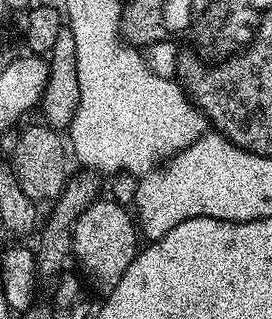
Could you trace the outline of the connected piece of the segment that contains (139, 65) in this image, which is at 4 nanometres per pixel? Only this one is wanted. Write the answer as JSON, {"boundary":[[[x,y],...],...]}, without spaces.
{"boundary":[[[93,28],[88,35],[75,39],[78,89],[75,92],[77,107],[70,116],[67,127],[73,139],[78,162],[106,175],[116,172],[146,175],[163,158],[172,156],[191,142],[205,136],[207,118],[189,99],[173,77],[161,78],[150,70],[142,54],[134,47],[120,41],[116,28],[109,31]]]}

